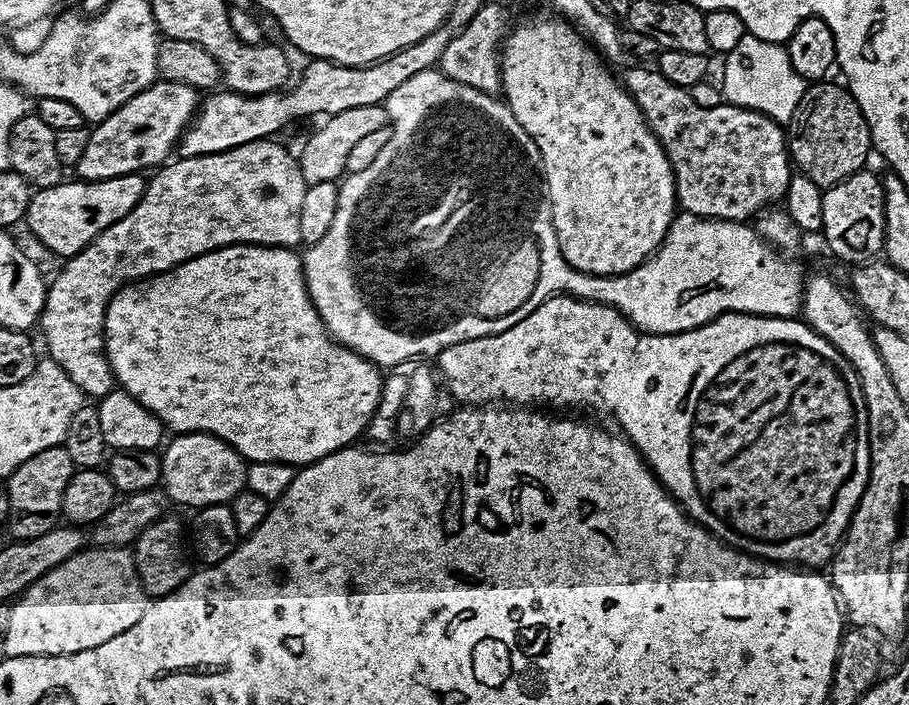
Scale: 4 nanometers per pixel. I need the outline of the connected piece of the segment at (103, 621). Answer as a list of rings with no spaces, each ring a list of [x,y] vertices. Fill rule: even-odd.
[[[89,547],[71,556],[62,566],[35,580],[11,605],[10,622],[2,633],[2,643],[9,656],[65,656],[110,642],[118,634],[130,630],[148,608],[149,597],[136,579],[132,554],[128,548]]]

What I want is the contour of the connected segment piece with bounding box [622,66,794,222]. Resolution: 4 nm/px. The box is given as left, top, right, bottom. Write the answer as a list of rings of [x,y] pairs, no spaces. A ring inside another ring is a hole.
[[[655,67],[631,68],[622,76],[622,83],[636,99],[644,121],[652,127],[653,134],[659,138],[668,161],[672,163],[672,173],[676,179],[676,203],[683,211],[706,220],[748,222],[783,201],[794,168],[790,163],[786,132],[781,125],[766,114],[740,108],[737,104],[725,102],[709,108],[698,106],[689,89],[666,82]]]

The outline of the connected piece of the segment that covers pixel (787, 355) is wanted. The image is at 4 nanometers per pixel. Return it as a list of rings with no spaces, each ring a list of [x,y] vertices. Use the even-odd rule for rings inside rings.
[[[561,294],[561,295],[558,295],[558,296],[552,296],[552,297],[550,297],[550,298],[549,298],[549,299],[548,299],[548,300],[547,300],[547,301],[546,301],[546,302],[542,302],[542,306],[538,306],[538,307],[537,307],[537,308],[536,308],[536,309],[535,309],[535,310],[534,310],[534,314],[526,314],[526,318],[522,318],[522,322],[514,322],[514,326],[510,326],[510,330],[502,330],[502,331],[501,331],[501,332],[499,332],[499,333],[498,333],[498,334],[494,334],[494,335],[493,335],[493,336],[487,336],[487,337],[486,337],[486,338],[474,338],[474,339],[473,339],[473,340],[467,340],[467,341],[466,341],[466,342],[458,342],[458,343],[457,343],[457,344],[455,344],[455,345],[454,345],[454,346],[450,346],[450,347],[449,347],[449,348],[443,348],[443,349],[442,349],[442,351],[441,351],[441,352],[440,352],[440,353],[438,353],[438,361],[439,361],[439,360],[440,360],[440,368],[439,368],[439,367],[438,367],[438,372],[439,372],[439,375],[440,375],[440,376],[441,376],[441,377],[442,377],[442,380],[443,380],[443,383],[444,383],[444,384],[445,384],[445,385],[446,385],[446,388],[447,388],[447,384],[446,384],[446,383],[448,383],[448,388],[449,388],[449,390],[450,390],[450,391],[452,391],[452,392],[453,392],[453,394],[454,394],[454,395],[456,395],[456,396],[457,396],[457,398],[458,398],[458,399],[460,399],[460,400],[461,400],[461,401],[460,401],[460,402],[459,402],[459,403],[460,403],[460,404],[461,404],[461,405],[464,405],[464,406],[488,406],[488,405],[491,405],[491,404],[492,404],[492,403],[493,403],[493,402],[503,402],[503,403],[504,403],[504,404],[505,404],[505,405],[508,405],[508,406],[535,406],[535,407],[536,407],[536,408],[537,408],[537,409],[540,409],[540,410],[560,410],[560,409],[556,409],[556,408],[593,408],[593,410],[594,410],[594,411],[596,411],[596,412],[605,412],[605,414],[606,414],[606,415],[608,415],[608,416],[613,416],[613,418],[614,418],[614,419],[616,419],[616,420],[617,420],[617,422],[618,422],[618,423],[620,423],[620,428],[621,428],[621,429],[620,429],[620,428],[619,428],[619,431],[620,431],[620,432],[621,432],[621,433],[623,433],[623,435],[624,435],[624,436],[625,436],[625,437],[627,437],[627,439],[629,439],[629,440],[631,440],[631,441],[632,441],[632,445],[634,445],[634,447],[636,447],[636,450],[637,450],[637,452],[639,452],[639,453],[640,453],[640,455],[641,455],[641,456],[643,456],[643,458],[644,458],[644,463],[645,463],[645,464],[647,464],[647,465],[648,465],[648,467],[649,467],[649,468],[651,468],[651,469],[652,469],[652,475],[653,475],[653,476],[655,476],[655,477],[656,477],[656,479],[657,479],[657,480],[659,480],[659,482],[660,482],[660,484],[661,484],[661,485],[662,485],[662,487],[664,487],[664,489],[665,489],[665,490],[667,490],[667,492],[668,492],[668,494],[669,494],[669,496],[671,496],[671,497],[672,497],[672,499],[673,499],[673,500],[675,500],[675,501],[676,501],[676,503],[677,503],[677,504],[679,504],[679,505],[681,505],[681,506],[682,506],[682,507],[683,507],[683,509],[684,509],[684,511],[685,511],[685,513],[687,513],[687,515],[688,515],[688,516],[689,516],[689,517],[691,517],[691,519],[693,519],[693,520],[695,520],[695,521],[696,521],[696,523],[698,523],[698,524],[700,524],[700,525],[701,525],[701,526],[702,526],[702,527],[703,527],[703,528],[704,528],[704,529],[706,529],[706,530],[707,530],[707,532],[710,532],[710,533],[712,533],[712,535],[713,535],[713,536],[715,536],[715,537],[716,537],[716,539],[718,539],[718,540],[721,540],[721,542],[722,542],[722,543],[723,543],[723,544],[728,544],[728,545],[729,545],[729,546],[731,546],[731,547],[732,547],[732,548],[737,548],[737,549],[738,549],[738,550],[739,550],[739,552],[745,552],[745,554],[747,554],[747,556],[755,556],[755,557],[757,557],[757,558],[759,558],[759,559],[761,559],[761,560],[763,560],[763,561],[765,561],[765,562],[775,562],[775,563],[778,563],[778,564],[783,564],[783,565],[785,565],[785,566],[803,566],[803,567],[804,567],[804,568],[805,568],[805,569],[808,569],[808,570],[816,570],[816,569],[819,569],[819,568],[820,568],[820,567],[821,567],[821,566],[820,566],[820,565],[819,565],[819,564],[824,564],[824,565],[827,565],[827,564],[828,564],[828,563],[829,563],[829,561],[831,561],[831,559],[832,559],[832,557],[833,557],[833,555],[834,555],[834,549],[835,549],[835,548],[836,548],[836,547],[837,547],[837,545],[839,545],[839,543],[840,543],[840,541],[841,541],[841,540],[843,540],[843,538],[844,538],[844,531],[845,531],[845,530],[847,530],[847,529],[848,529],[848,523],[849,523],[849,522],[850,522],[850,518],[851,518],[851,517],[852,517],[852,515],[853,515],[853,514],[854,514],[854,510],[855,510],[855,509],[856,509],[856,507],[857,507],[857,506],[858,506],[858,502],[859,502],[859,501],[860,501],[860,499],[861,499],[861,498],[862,498],[862,494],[863,494],[863,493],[864,493],[864,491],[865,491],[865,490],[866,490],[866,482],[867,482],[867,481],[868,481],[868,471],[869,471],[869,470],[870,470],[870,446],[869,446],[869,445],[868,445],[868,423],[867,423],[867,422],[866,422],[866,402],[865,402],[865,401],[864,401],[864,395],[863,395],[863,394],[862,394],[862,386],[861,386],[861,385],[860,385],[860,379],[859,379],[859,378],[858,378],[858,374],[857,374],[857,373],[856,373],[856,371],[855,371],[855,370],[854,370],[854,366],[850,366],[850,362],[846,362],[846,358],[842,358],[842,354],[841,354],[841,353],[840,353],[840,352],[839,352],[839,351],[838,351],[838,349],[836,349],[836,348],[835,348],[835,347],[834,347],[834,345],[833,345],[833,344],[831,344],[831,343],[830,343],[830,342],[826,342],[826,338],[822,338],[822,337],[821,337],[821,336],[820,336],[820,335],[818,335],[818,333],[816,333],[816,332],[815,332],[815,331],[814,331],[814,330],[813,330],[813,328],[812,328],[812,327],[811,327],[811,326],[809,326],[809,325],[808,325],[808,324],[806,324],[806,323],[804,323],[804,321],[803,321],[803,319],[800,319],[800,318],[785,318],[785,317],[783,317],[783,316],[751,316],[751,314],[749,314],[749,313],[748,313],[748,312],[723,312],[723,314],[721,314],[721,315],[720,315],[720,316],[719,316],[719,317],[718,317],[718,318],[714,318],[714,319],[713,319],[713,320],[712,320],[712,321],[710,321],[710,322],[709,322],[709,323],[708,323],[708,324],[703,324],[703,325],[702,325],[702,326],[698,326],[698,327],[697,327],[697,328],[695,328],[695,329],[694,329],[694,330],[686,330],[686,331],[685,331],[685,332],[675,332],[675,334],[666,334],[666,335],[665,335],[665,336],[653,336],[653,335],[651,335],[651,334],[645,334],[645,333],[643,333],[643,332],[641,332],[641,331],[640,331],[640,329],[638,329],[638,328],[636,328],[636,327],[634,327],[634,326],[633,326],[633,325],[632,325],[632,323],[630,323],[630,322],[629,322],[629,321],[628,321],[628,320],[627,320],[627,319],[626,319],[626,317],[625,317],[625,316],[623,316],[623,314],[622,314],[622,313],[620,313],[620,312],[619,312],[619,311],[618,311],[618,310],[614,310],[614,309],[613,309],[613,308],[611,308],[611,307],[610,307],[610,306],[606,306],[606,305],[605,305],[605,304],[595,304],[595,303],[594,303],[594,302],[590,302],[590,301],[589,301],[589,300],[579,300],[579,299],[578,299],[578,298],[577,298],[577,296],[565,296],[565,295],[563,295],[563,294]],[[752,416],[756,416],[756,422],[750,422],[750,418],[752,418]],[[744,422],[748,422],[748,430],[755,430],[755,432],[754,432],[754,434],[756,434],[756,437],[754,437],[754,438],[753,438],[753,440],[752,440],[752,437],[751,437],[751,439],[749,439],[749,440],[748,440],[748,441],[747,441],[747,443],[745,443],[745,445],[744,445],[744,449],[743,449],[743,450],[734,450],[734,454],[732,454],[732,456],[731,456],[731,457],[730,457],[730,458],[726,458],[726,459],[725,459],[725,460],[721,460],[721,459],[720,459],[720,436],[728,436],[728,434],[732,434],[732,432],[734,432],[734,430],[736,430],[736,428],[738,428],[738,426],[743,426],[743,427],[744,427]]]

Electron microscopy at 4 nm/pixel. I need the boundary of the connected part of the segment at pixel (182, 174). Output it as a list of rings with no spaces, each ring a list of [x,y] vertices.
[[[272,138],[256,140],[246,142],[245,145],[234,146],[225,152],[215,152],[205,156],[180,156],[171,162],[165,163],[153,175],[157,176],[145,183],[144,196],[138,202],[138,206],[134,206],[134,210],[130,210],[130,214],[126,214],[126,218],[122,218],[121,221],[114,222],[114,226],[109,226],[106,230],[102,230],[102,234],[98,234],[98,238],[94,238],[94,242],[90,242],[90,246],[86,246],[78,254],[67,257],[61,263],[64,265],[61,266],[60,273],[53,280],[51,277],[44,293],[44,308],[40,311],[38,328],[39,331],[44,331],[44,344],[48,347],[47,355],[55,364],[62,366],[62,370],[66,370],[70,382],[74,382],[74,386],[78,386],[78,390],[82,390],[85,397],[92,398],[93,396],[93,398],[99,398],[113,391],[114,388],[112,365],[108,363],[108,353],[106,351],[104,315],[108,312],[108,304],[114,298],[114,294],[120,291],[121,288],[125,288],[128,284],[135,284],[138,280],[146,280],[150,276],[156,276],[160,272],[169,272],[171,268],[177,268],[179,264],[186,262],[190,258],[198,258],[202,254],[225,248],[231,244],[263,244],[265,248],[291,249],[295,249],[300,244],[298,229],[300,228],[302,198],[306,198],[308,184],[303,178],[299,159],[295,155],[292,157],[282,145],[275,144],[275,142],[276,140]]]

